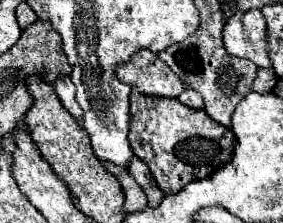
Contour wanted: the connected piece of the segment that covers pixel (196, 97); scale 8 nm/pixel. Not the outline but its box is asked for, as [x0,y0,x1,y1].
[179,88,203,108]

